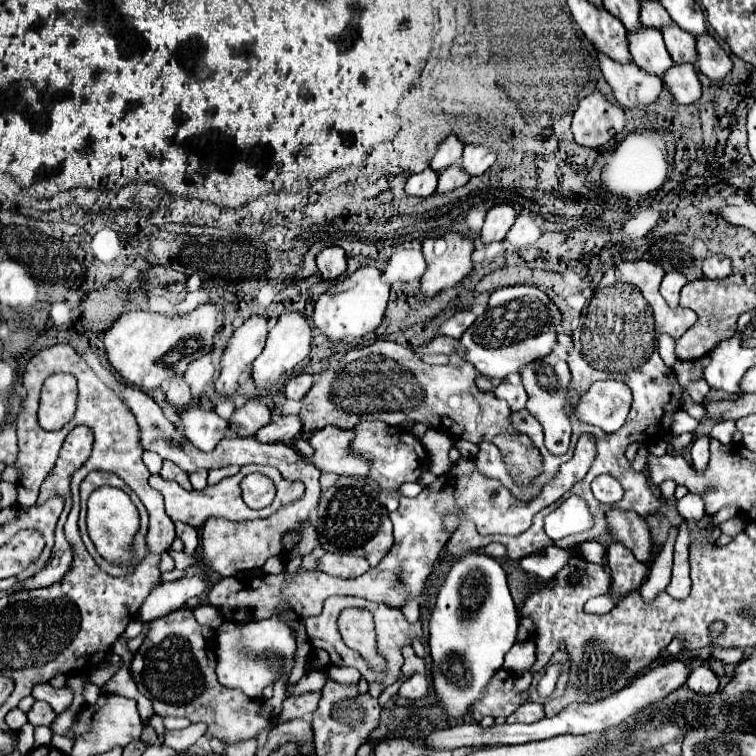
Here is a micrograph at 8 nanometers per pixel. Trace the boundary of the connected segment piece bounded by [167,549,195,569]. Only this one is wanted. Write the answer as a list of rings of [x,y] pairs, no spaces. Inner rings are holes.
[[[169,549],[167,553],[173,557],[177,569],[187,569],[187,567],[191,567],[191,565],[195,563],[195,559],[193,559],[193,557],[187,557],[185,553],[177,553],[177,551],[173,551],[173,549]]]

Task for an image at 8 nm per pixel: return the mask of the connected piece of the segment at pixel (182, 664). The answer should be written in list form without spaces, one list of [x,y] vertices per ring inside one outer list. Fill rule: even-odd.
[[[183,607],[163,617],[163,621],[151,621],[143,645],[129,663],[129,671],[139,691],[153,701],[153,711],[157,715],[187,717],[191,723],[203,721],[209,725],[207,735],[227,743],[257,737],[267,729],[271,717],[259,715],[263,701],[249,699],[241,691],[229,689],[217,681],[215,649],[215,631],[209,635],[209,631],[195,621],[193,611]]]

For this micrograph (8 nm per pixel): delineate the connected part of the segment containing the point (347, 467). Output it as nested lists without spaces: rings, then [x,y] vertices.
[[[331,425],[315,431],[309,439],[315,453],[307,459],[307,463],[317,467],[321,473],[365,477],[367,463],[347,453],[347,445],[351,443],[351,437],[353,437],[351,429],[341,431],[339,427],[331,427]]]

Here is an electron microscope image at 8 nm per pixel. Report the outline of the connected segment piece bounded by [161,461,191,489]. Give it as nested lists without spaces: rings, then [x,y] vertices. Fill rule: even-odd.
[[[163,461],[161,477],[165,477],[167,481],[175,481],[175,483],[179,483],[183,489],[191,489],[189,475],[187,475],[183,469],[179,469],[175,463],[171,463],[171,461]]]

